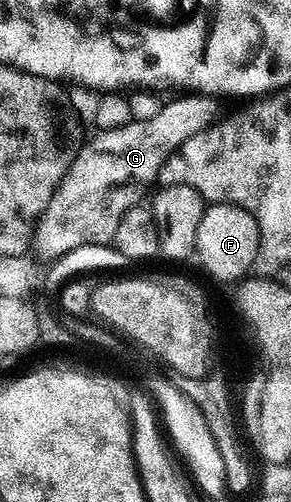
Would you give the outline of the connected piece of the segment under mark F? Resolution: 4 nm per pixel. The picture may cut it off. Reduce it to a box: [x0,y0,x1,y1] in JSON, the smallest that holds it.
[196,201,259,283]

